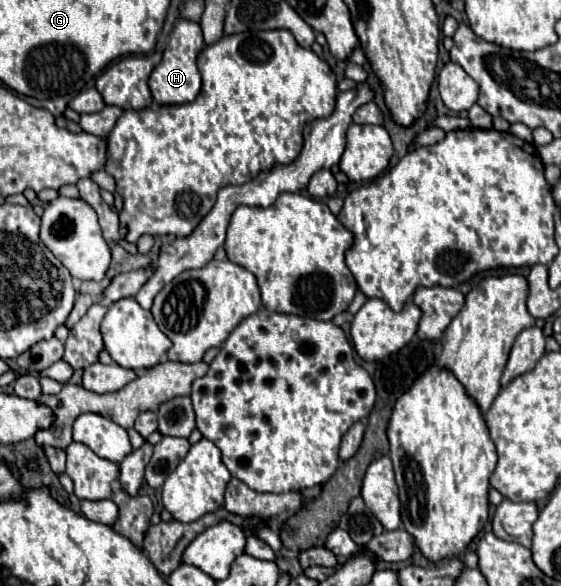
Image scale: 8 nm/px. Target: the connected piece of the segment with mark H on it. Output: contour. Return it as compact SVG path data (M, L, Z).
M179 19L169 37L169 51L163 51L161 63L153 69L149 77L149 89L153 101L159 105L181 105L189 103L197 97L201 89L201 75L197 69L197 55L203 49L203 35L199 23L191 23L187 19Z

